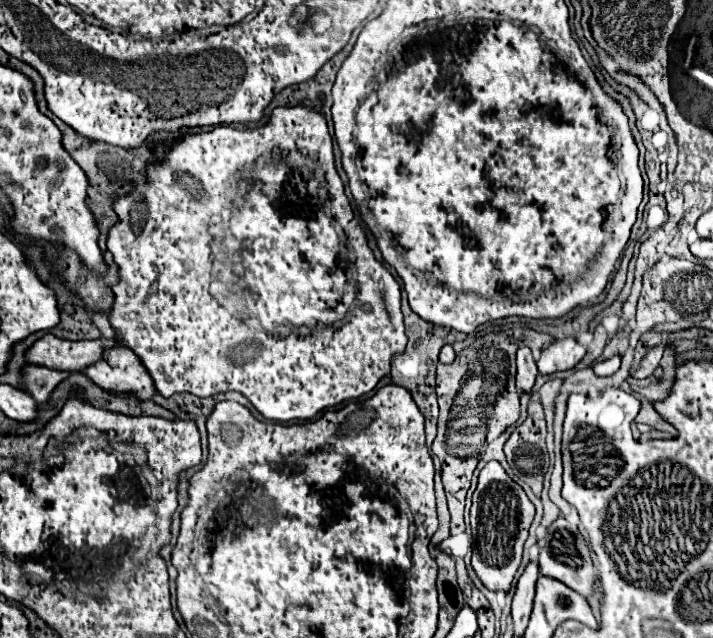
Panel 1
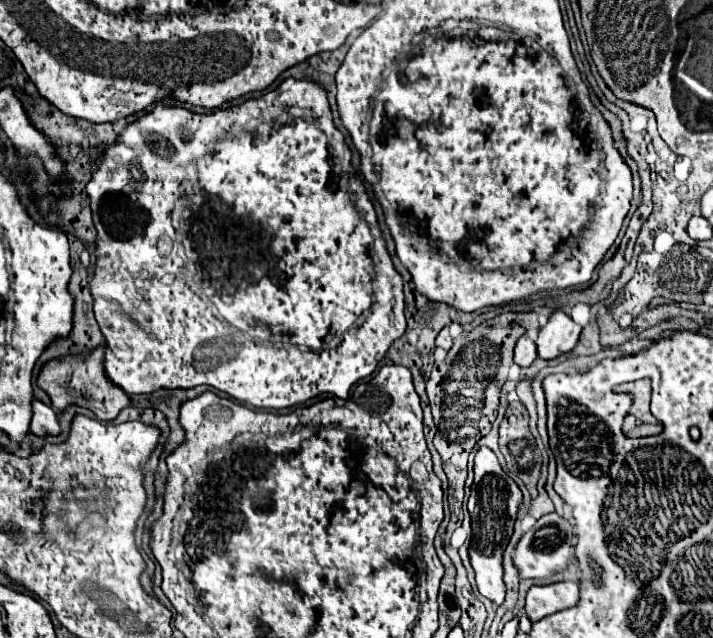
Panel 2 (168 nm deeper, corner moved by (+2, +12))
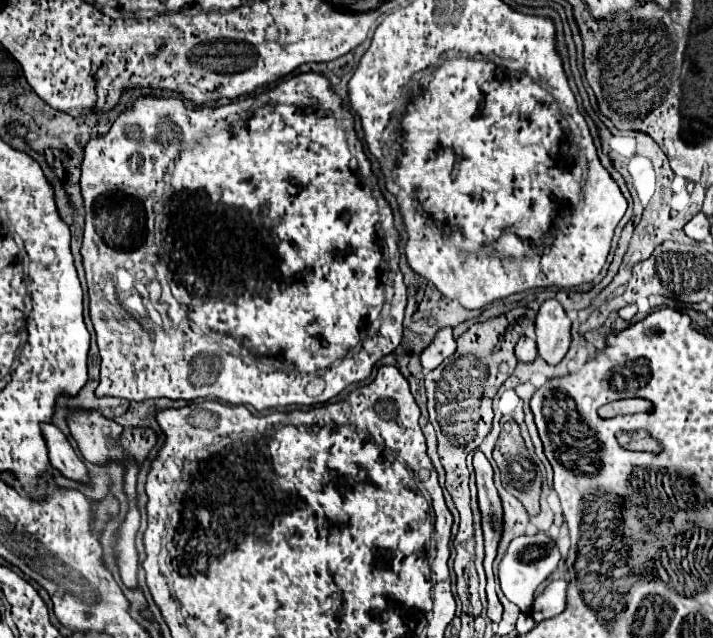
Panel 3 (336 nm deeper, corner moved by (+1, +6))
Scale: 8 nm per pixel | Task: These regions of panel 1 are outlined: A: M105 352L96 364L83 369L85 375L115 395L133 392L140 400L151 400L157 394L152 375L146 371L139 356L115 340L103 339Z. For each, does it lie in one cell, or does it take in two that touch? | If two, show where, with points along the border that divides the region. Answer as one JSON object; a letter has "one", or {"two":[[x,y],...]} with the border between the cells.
{"A":"one"}

